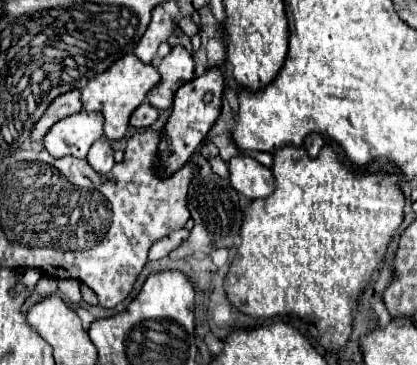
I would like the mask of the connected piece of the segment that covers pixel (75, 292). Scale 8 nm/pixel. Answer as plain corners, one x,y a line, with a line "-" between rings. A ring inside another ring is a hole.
61,280
59,282
59,290
61,294
71,300
71,302
79,302
81,300
81,292
79,292
79,282
75,280

